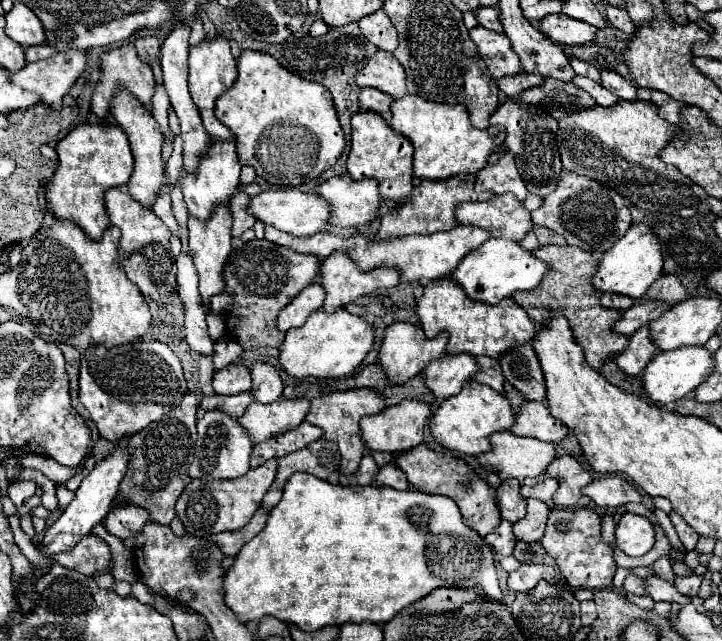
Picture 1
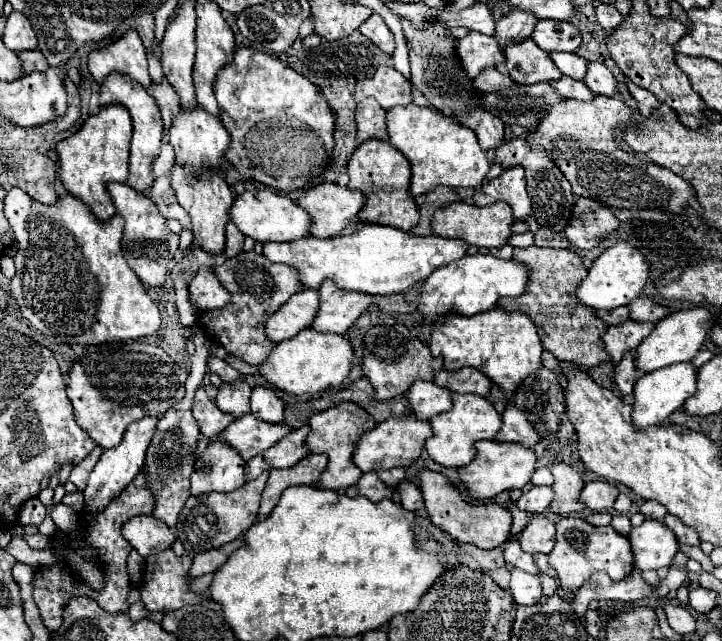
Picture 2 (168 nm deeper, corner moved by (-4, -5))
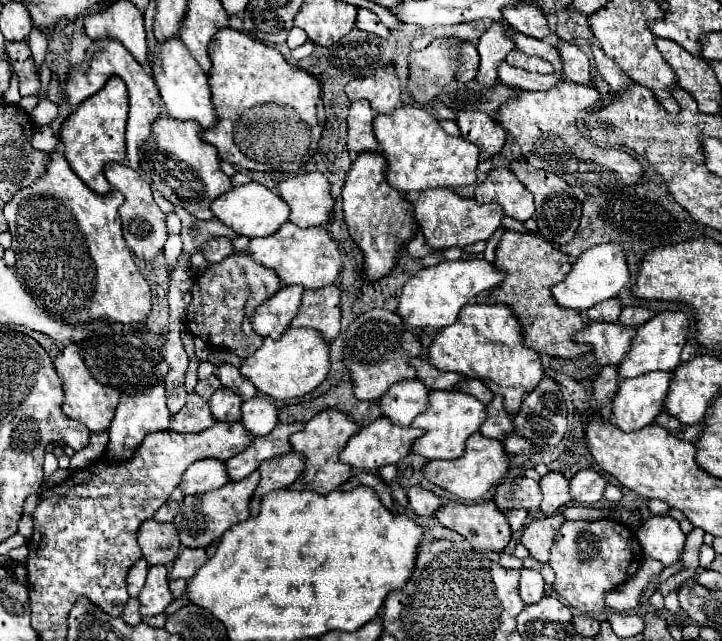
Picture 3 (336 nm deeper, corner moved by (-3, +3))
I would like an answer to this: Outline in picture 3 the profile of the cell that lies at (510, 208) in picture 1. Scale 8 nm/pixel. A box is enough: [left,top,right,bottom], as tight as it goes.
[413,188,503,250]

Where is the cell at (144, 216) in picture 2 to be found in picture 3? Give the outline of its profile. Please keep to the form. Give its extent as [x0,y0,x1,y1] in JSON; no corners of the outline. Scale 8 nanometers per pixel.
[105,164,169,262]

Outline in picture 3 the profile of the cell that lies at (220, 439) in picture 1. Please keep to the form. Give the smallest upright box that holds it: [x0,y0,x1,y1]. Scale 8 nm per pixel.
[179,458,229,494]

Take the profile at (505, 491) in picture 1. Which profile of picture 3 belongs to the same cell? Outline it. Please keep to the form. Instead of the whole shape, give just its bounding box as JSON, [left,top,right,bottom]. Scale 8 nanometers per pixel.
[505,510,527,532]

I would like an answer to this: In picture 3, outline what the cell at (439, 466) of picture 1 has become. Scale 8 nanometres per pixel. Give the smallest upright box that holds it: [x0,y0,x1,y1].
[435,500,511,552]

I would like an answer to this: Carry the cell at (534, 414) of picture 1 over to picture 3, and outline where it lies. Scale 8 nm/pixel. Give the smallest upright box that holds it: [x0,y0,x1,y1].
[479,396,515,440]

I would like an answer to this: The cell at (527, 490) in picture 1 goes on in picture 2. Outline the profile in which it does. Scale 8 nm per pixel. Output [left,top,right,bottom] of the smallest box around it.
[516,486,554,514]

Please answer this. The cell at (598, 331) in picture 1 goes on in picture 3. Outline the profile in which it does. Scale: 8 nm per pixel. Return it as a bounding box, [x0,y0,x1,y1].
[477,230,591,358]

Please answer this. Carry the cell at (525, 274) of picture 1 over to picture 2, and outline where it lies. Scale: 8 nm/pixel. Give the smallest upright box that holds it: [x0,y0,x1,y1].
[418,254,528,322]

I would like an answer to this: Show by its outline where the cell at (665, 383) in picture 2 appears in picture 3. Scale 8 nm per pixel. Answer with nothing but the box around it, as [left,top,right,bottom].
[613,374,671,430]

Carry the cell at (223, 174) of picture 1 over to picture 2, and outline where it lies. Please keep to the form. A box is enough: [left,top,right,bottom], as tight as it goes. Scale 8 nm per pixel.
[168,104,230,174]

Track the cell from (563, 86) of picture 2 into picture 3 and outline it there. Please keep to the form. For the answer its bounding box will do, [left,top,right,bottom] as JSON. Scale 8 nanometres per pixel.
[499,62,565,90]

